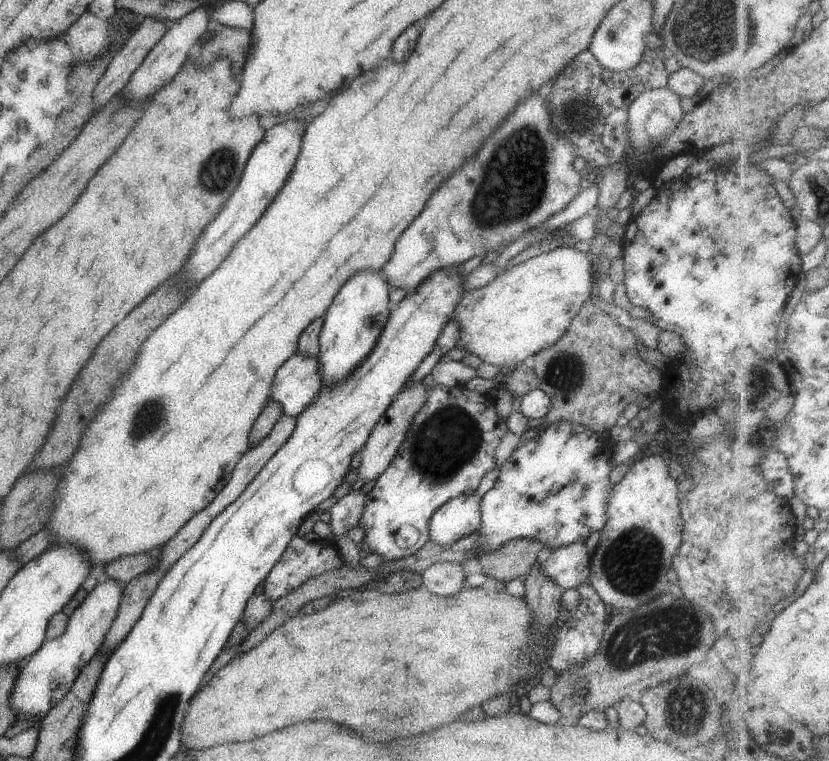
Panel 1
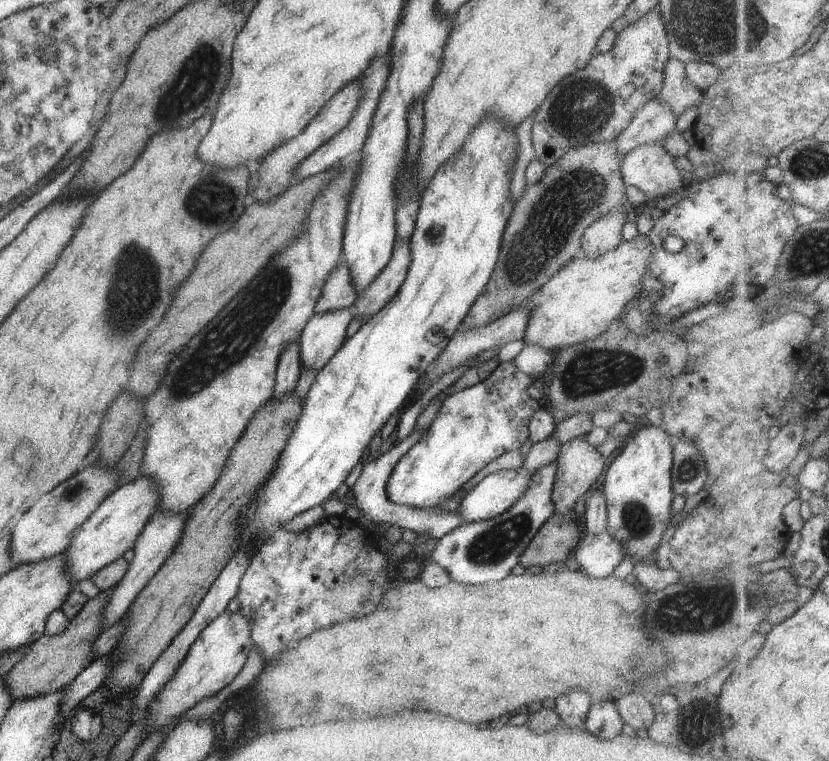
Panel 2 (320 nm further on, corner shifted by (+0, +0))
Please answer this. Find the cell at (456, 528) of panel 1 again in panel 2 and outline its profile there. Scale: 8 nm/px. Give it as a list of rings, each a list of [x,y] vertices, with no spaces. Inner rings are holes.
[[[501,469],[485,476],[457,507],[461,524],[479,522],[501,514],[515,502],[528,487],[531,474],[518,469]]]

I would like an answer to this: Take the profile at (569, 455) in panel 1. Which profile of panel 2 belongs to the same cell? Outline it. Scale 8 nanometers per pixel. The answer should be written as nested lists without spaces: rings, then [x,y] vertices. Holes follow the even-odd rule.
[[[556,460],[534,470],[524,493],[501,514],[479,522],[461,524],[441,536],[431,552],[431,560],[447,570],[450,581],[465,585],[497,582],[509,574],[519,555],[537,529],[554,513],[550,492],[556,473]]]

